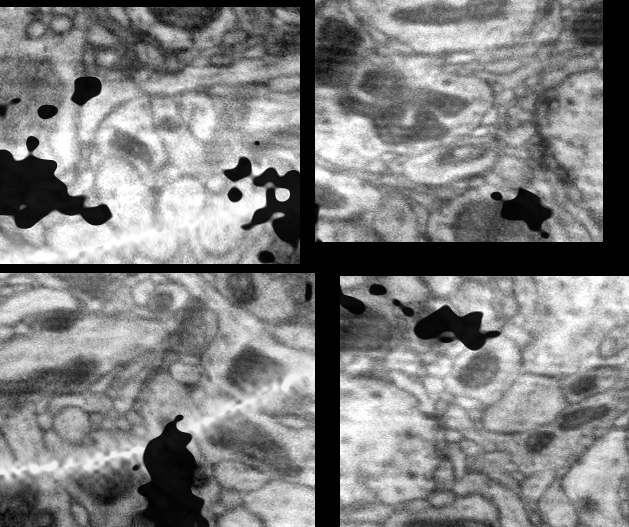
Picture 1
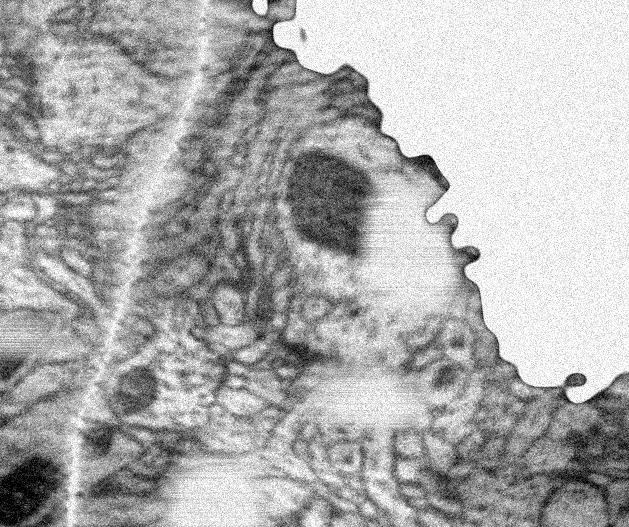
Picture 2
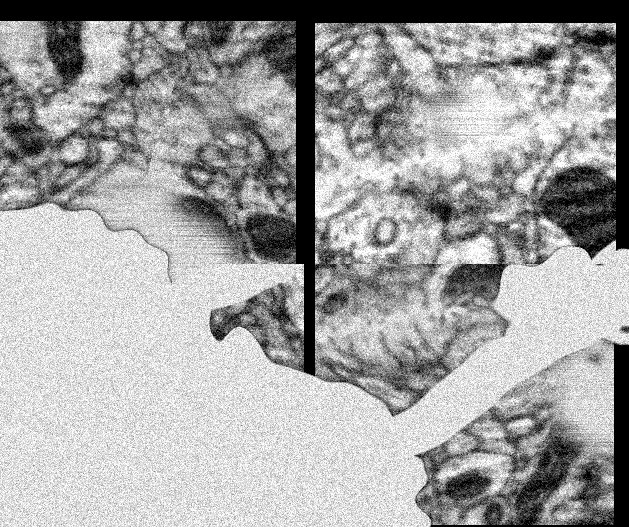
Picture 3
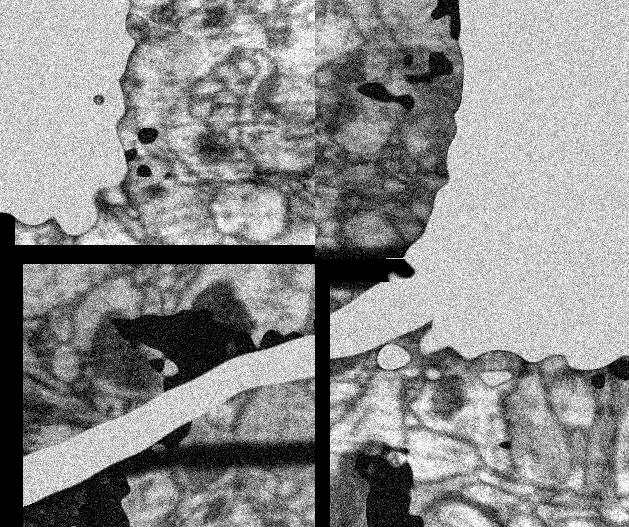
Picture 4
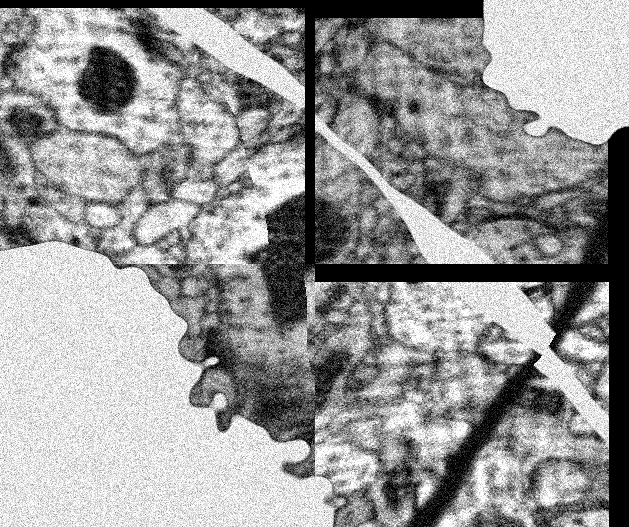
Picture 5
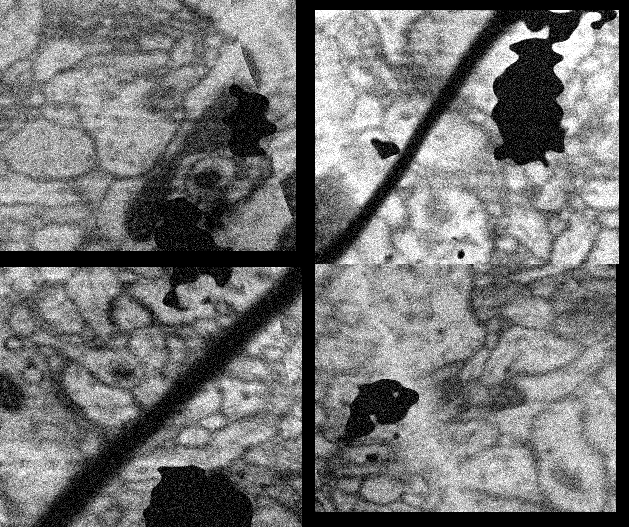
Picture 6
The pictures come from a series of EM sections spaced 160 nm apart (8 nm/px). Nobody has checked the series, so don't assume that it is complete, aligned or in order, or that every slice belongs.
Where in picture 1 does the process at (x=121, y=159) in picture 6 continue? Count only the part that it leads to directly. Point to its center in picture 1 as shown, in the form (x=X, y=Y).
(x=586, y=280)

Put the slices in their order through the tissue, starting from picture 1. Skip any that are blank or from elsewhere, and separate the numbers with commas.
1, 5, 3, 4, 2, 6

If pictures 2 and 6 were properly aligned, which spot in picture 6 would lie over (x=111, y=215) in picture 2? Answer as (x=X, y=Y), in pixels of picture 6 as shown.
(x=499, y=204)

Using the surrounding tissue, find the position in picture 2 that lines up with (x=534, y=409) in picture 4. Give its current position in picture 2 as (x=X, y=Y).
(x=222, y=406)

